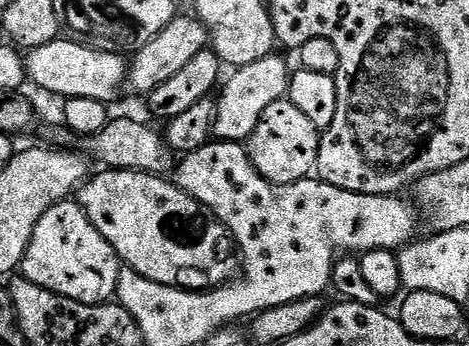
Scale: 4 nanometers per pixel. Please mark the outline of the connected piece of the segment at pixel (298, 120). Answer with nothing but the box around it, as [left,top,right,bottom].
[248,99,320,185]

